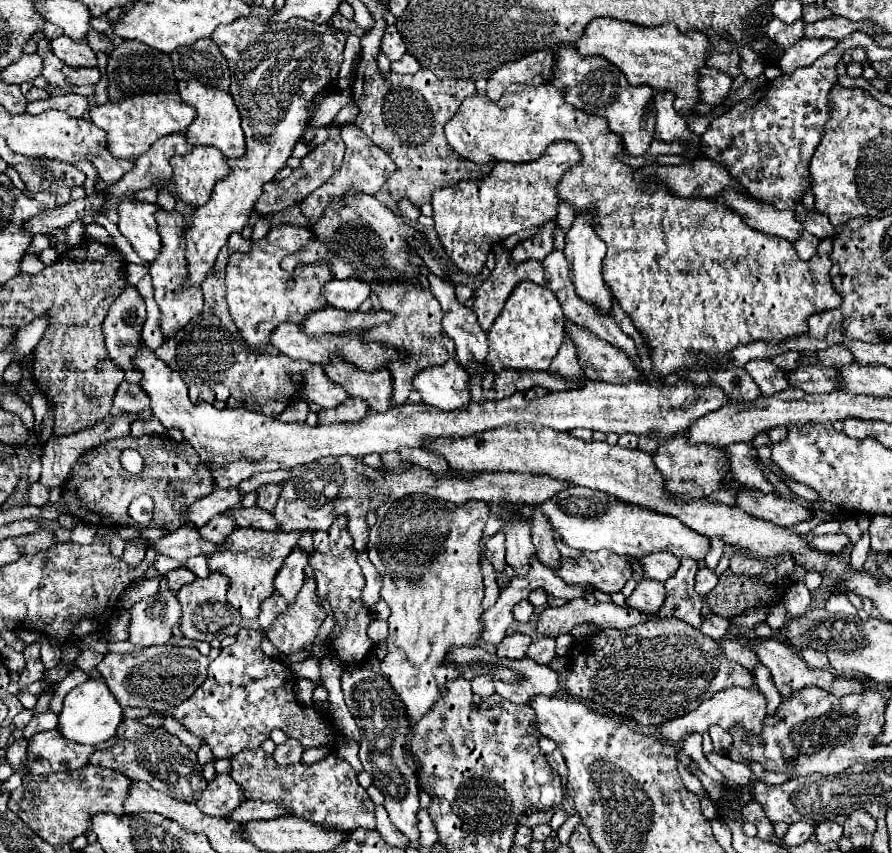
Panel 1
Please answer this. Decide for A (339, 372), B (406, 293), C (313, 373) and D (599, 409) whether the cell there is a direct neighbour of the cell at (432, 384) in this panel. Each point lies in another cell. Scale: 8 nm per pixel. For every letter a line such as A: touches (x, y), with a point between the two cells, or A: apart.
A: apart
B: touches (429, 366)
C: apart
D: touches (445, 410)

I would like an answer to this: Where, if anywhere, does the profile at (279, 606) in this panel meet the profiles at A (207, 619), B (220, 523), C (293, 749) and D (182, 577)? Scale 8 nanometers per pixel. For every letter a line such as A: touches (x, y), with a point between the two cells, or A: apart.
A: apart
B: apart
C: apart
D: apart

